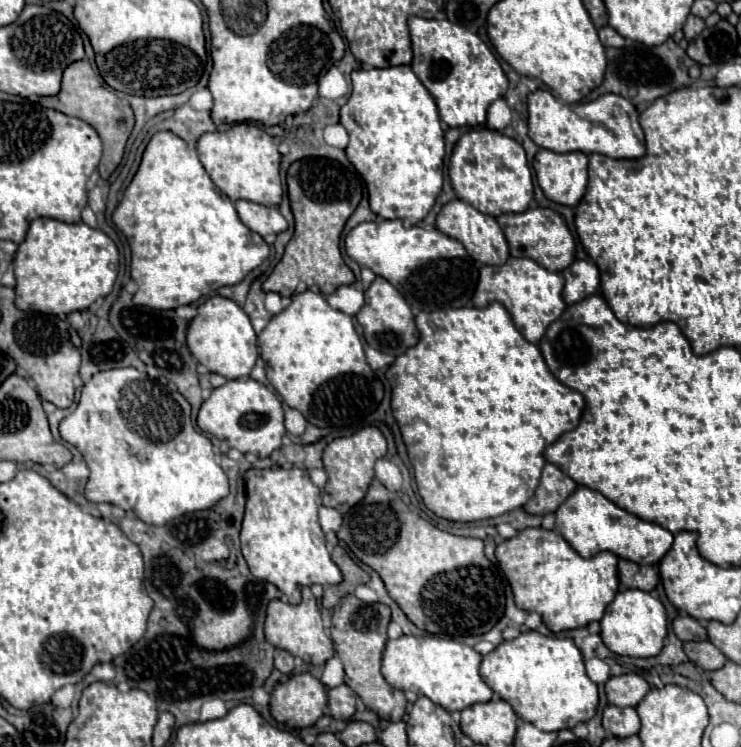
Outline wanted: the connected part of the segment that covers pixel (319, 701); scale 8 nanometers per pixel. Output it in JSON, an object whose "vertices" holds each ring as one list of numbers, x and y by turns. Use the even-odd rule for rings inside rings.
{"vertices":[[310,672,294,674,272,692,270,712,276,722,290,728,308,728,324,716,328,706,326,686]]}

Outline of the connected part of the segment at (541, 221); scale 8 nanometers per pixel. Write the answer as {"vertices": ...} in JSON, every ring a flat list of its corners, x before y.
{"vertices":[[530,208,522,214,502,214,496,218,510,244,510,254,532,258,550,272,562,272,574,260,574,238,564,218,550,208]]}

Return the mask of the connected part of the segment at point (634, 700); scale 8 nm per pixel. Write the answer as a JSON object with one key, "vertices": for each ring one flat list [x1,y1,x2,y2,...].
{"vertices":[[622,674,614,676,606,682,608,702,614,706,638,706,640,700,648,694,650,684,638,674]]}

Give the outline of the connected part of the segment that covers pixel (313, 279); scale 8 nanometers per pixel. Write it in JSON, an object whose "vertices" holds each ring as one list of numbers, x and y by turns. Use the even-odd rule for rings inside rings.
{"vertices":[[320,156,296,160,288,170,286,182,296,218,296,232,288,242,282,260,262,284,262,290,292,296,296,286,304,282,308,288,316,286,322,294,332,294,338,286,354,284,354,274,340,254,340,234,362,200,360,174,346,156,336,156,336,160]]}

